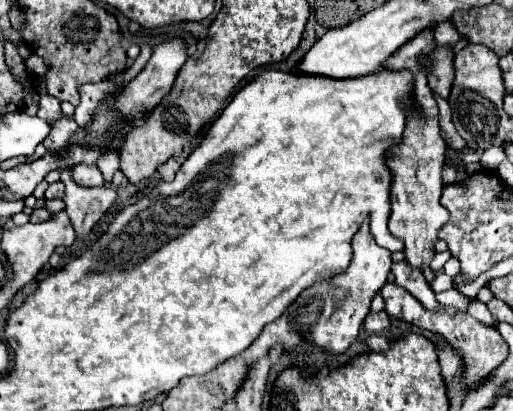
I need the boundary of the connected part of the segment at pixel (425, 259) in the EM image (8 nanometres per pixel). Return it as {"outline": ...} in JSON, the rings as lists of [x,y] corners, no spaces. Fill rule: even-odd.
{"outline":[[[423,30],[417,34],[409,44],[399,48],[385,64],[383,68],[389,70],[401,70],[407,68],[415,74],[415,98],[417,98],[417,112],[413,112],[407,118],[407,126],[403,132],[403,142],[389,152],[387,166],[393,174],[393,188],[391,188],[391,218],[389,218],[389,230],[395,238],[399,238],[405,244],[405,260],[411,268],[421,270],[423,266],[429,266],[435,258],[435,242],[439,240],[441,228],[449,222],[449,212],[441,204],[441,170],[445,166],[445,154],[447,146],[441,138],[439,128],[439,110],[433,100],[433,92],[427,86],[425,68],[417,62],[419,54],[427,54],[435,46],[431,30]]]}

